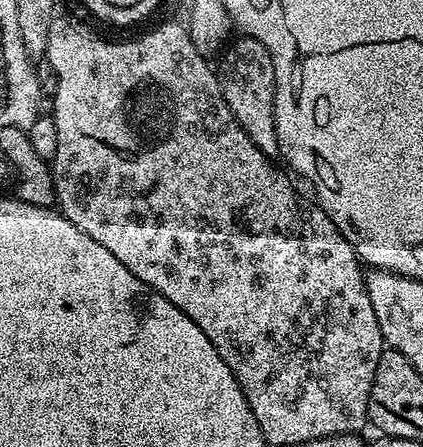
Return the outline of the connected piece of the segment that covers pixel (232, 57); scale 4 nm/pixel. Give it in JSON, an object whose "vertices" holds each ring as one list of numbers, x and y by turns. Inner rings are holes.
{"vertices":[[238,36,238,39,231,41,229,45,221,51,222,63,217,63,216,73,220,92,232,108,232,116,248,132,252,144,260,148,270,159,279,157,278,137,276,136,276,120,274,119,274,65,272,56,264,44,255,38]]}

